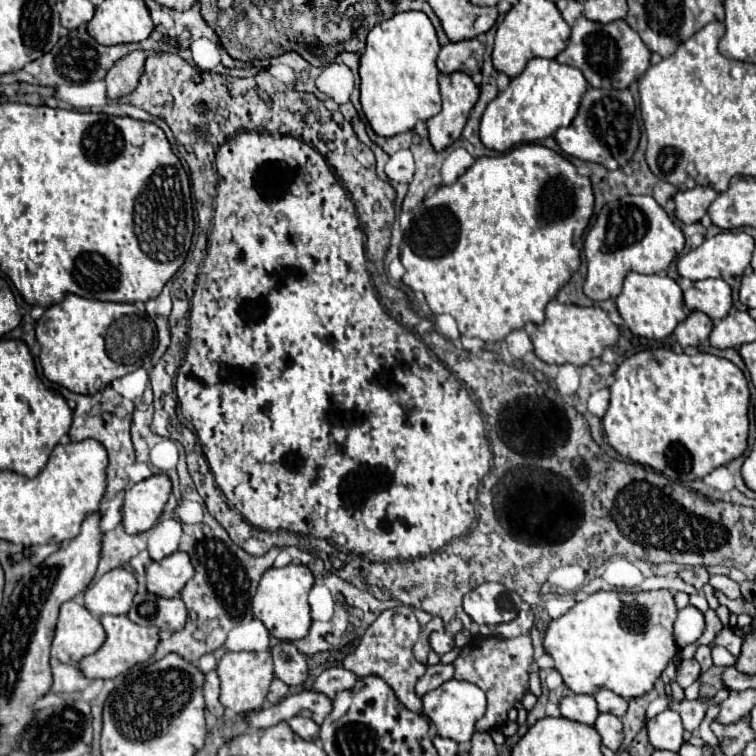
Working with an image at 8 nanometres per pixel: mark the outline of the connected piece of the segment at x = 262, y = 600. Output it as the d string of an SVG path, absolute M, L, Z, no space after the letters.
M287 565L281 569L271 567L259 581L257 595L253 597L253 615L263 621L269 633L281 641L297 641L309 633L309 589L315 579L307 565Z

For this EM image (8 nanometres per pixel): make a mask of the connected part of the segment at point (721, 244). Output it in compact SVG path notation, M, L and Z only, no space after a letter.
M723 231L715 237L707 237L697 249L691 249L683 257L679 257L677 271L681 277L687 277L691 281L709 279L709 277L723 277L723 279L737 277L743 275L743 271L749 267L753 249L755 249L753 237L747 235L745 231Z

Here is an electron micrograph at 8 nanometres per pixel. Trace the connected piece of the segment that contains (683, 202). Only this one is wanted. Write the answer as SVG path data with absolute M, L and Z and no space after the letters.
M703 185L677 193L673 197L673 201L677 205L675 215L683 223L697 223L707 213L707 209L715 201L715 197L717 197L717 191L713 187L703 187Z

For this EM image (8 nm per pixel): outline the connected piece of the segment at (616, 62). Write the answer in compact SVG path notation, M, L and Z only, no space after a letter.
M579 17L571 27L569 45L563 53L557 55L559 63L577 67L587 83L597 89L627 89L637 81L649 67L651 51L641 41L637 31L633 31L623 19L611 23L595 23L585 17Z

